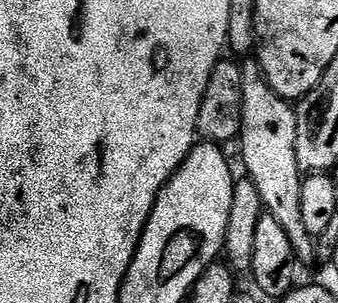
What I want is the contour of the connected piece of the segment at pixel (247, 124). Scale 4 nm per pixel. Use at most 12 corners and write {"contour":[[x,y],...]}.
{"contour":[[244,63],[241,158],[294,257],[304,227],[297,111]]}

